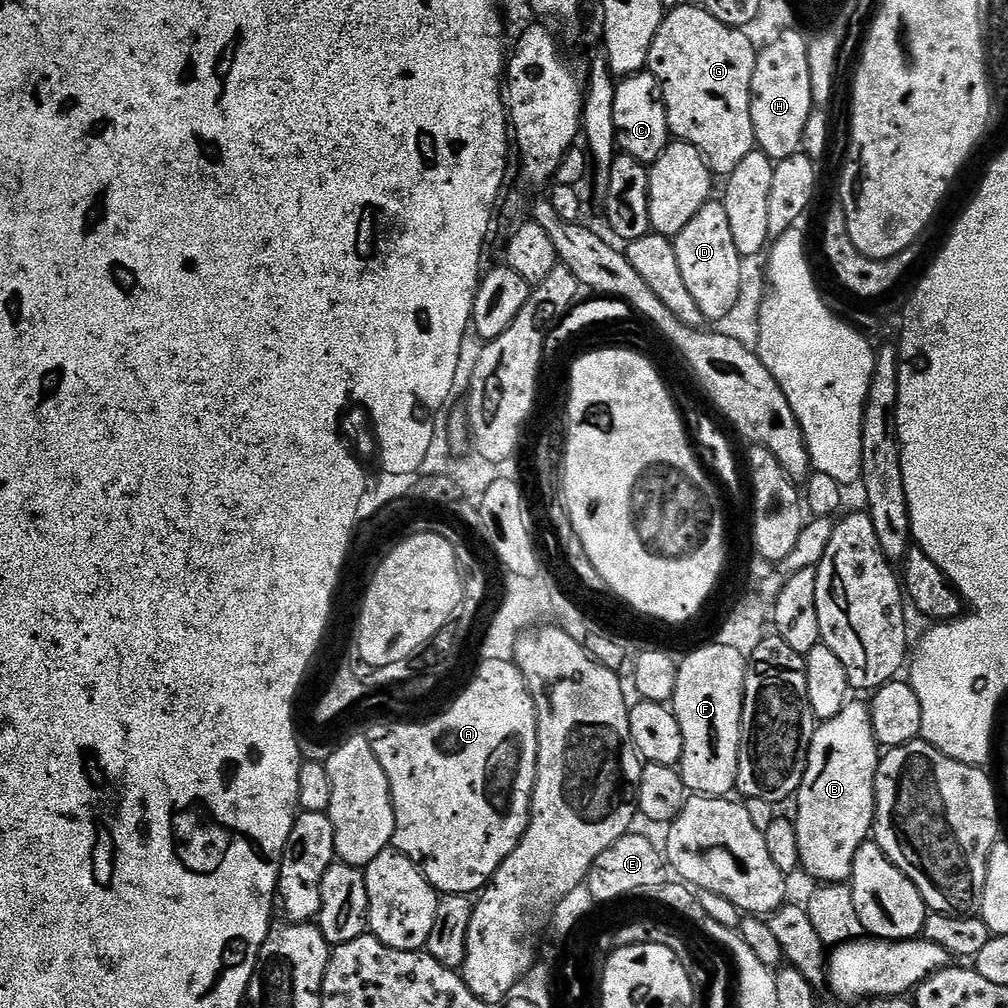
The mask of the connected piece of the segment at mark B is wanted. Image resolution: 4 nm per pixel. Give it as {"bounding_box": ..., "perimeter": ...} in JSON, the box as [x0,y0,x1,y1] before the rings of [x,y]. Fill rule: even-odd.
{"bounding_box":[794,700,880,885],"perimeter":[[[850,700],[832,719],[817,725],[807,756],[806,774],[794,797],[800,868],[821,885],[843,884],[851,877],[854,854],[869,839],[876,819],[876,774],[880,747],[873,734],[872,716],[864,703]]]}

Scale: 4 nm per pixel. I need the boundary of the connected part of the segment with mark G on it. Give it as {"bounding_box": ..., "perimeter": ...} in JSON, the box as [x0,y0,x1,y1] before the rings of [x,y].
{"bounding_box":[647,2,758,178],"perimeter":[[[684,2],[665,15],[658,34],[654,34],[648,55],[647,71],[660,83],[669,133],[677,140],[693,144],[704,155],[709,168],[720,178],[727,178],[734,170],[738,170],[742,158],[756,148],[754,122],[750,118],[750,98],[758,48],[752,45],[748,34],[747,31],[718,22],[718,18],[711,16],[707,8],[695,8]]]}

